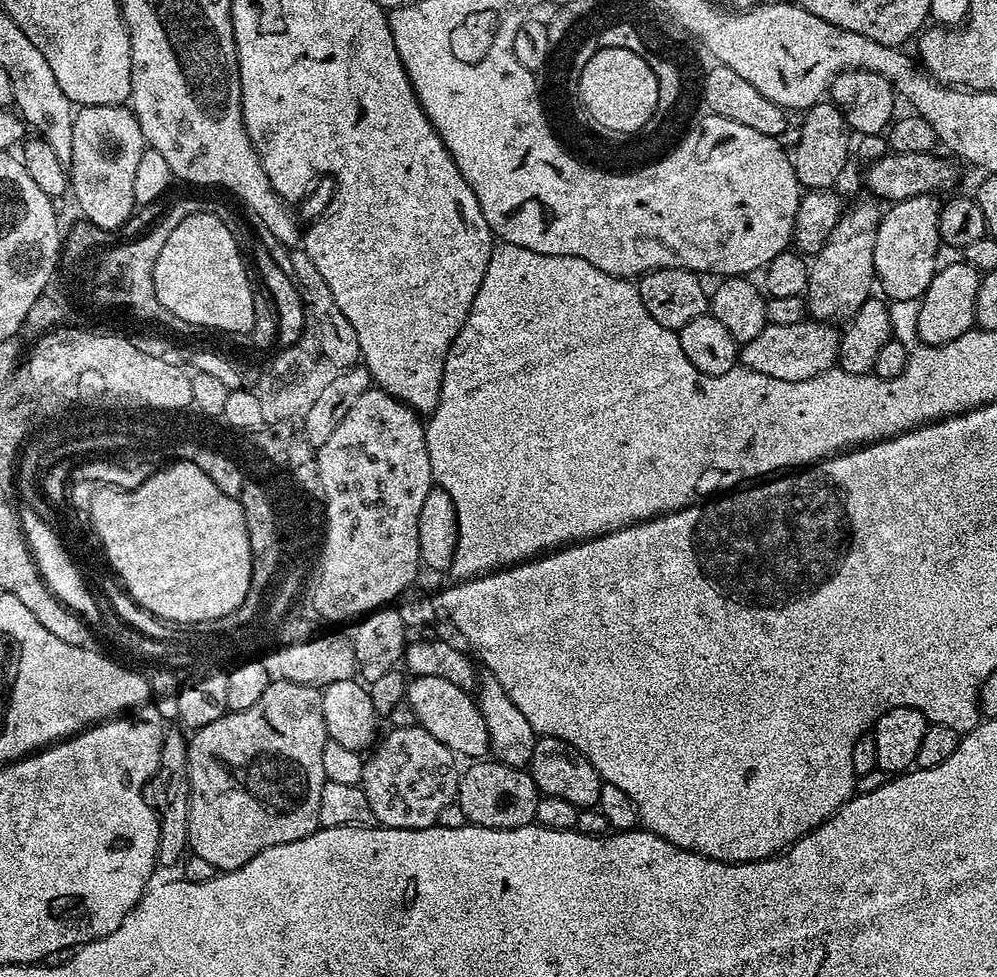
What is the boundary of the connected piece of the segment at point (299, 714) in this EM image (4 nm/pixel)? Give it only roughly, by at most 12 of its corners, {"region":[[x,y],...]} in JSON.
{"region":[[273,679],[188,740],[191,855],[320,827],[323,691]]}

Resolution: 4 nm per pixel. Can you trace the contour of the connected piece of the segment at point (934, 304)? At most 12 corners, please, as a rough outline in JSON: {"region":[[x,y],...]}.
{"region":[[937,267],[916,339],[942,346],[973,331],[981,269]]}

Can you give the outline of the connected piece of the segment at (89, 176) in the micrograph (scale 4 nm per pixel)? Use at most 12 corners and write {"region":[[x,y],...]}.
{"region":[[81,107],[70,192],[83,219],[132,219],[146,145],[131,107]]}

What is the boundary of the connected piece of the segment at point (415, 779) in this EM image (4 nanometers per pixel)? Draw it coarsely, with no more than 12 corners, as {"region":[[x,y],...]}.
{"region":[[392,728],[360,784],[376,824],[431,828],[457,803],[458,757]]}

